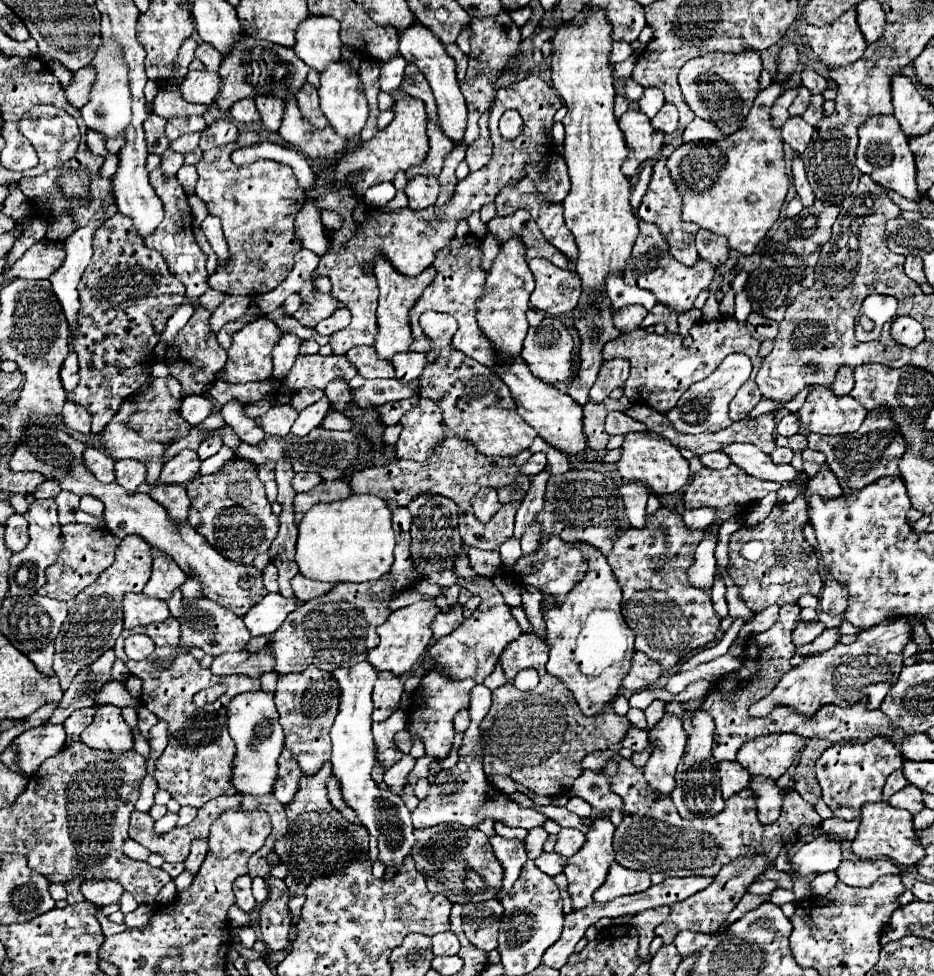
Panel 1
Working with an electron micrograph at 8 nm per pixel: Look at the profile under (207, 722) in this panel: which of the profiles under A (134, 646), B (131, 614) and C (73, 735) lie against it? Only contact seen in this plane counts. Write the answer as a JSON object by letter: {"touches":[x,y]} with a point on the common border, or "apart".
{"A":{"touches":[142,634]},"B":{"touches":[146,625]},"C":"apart"}

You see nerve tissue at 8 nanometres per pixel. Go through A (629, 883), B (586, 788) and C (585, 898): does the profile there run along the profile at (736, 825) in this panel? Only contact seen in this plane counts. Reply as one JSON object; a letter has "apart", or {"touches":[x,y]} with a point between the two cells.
{"A":{"touches":[631,868]},"B":{"touches":[613,780]},"C":{"touches":[612,845]}}

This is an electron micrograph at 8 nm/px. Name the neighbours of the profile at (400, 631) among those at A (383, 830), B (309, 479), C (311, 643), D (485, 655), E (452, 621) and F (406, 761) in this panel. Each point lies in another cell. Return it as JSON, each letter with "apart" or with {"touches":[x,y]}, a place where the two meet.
{"A":{"touches":[372,665]},"B":"apart","C":{"touches":[378,635]},"D":{"touches":[427,648]},"E":{"touches":[430,625]},"F":"apart"}

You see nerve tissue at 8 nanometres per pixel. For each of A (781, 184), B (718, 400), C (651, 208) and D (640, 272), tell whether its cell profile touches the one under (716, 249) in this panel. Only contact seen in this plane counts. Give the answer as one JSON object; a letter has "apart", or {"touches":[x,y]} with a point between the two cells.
{"A":{"touches":[717,234]},"B":"apart","C":{"touches":[695,244]},"D":{"touches":[708,262]}}

